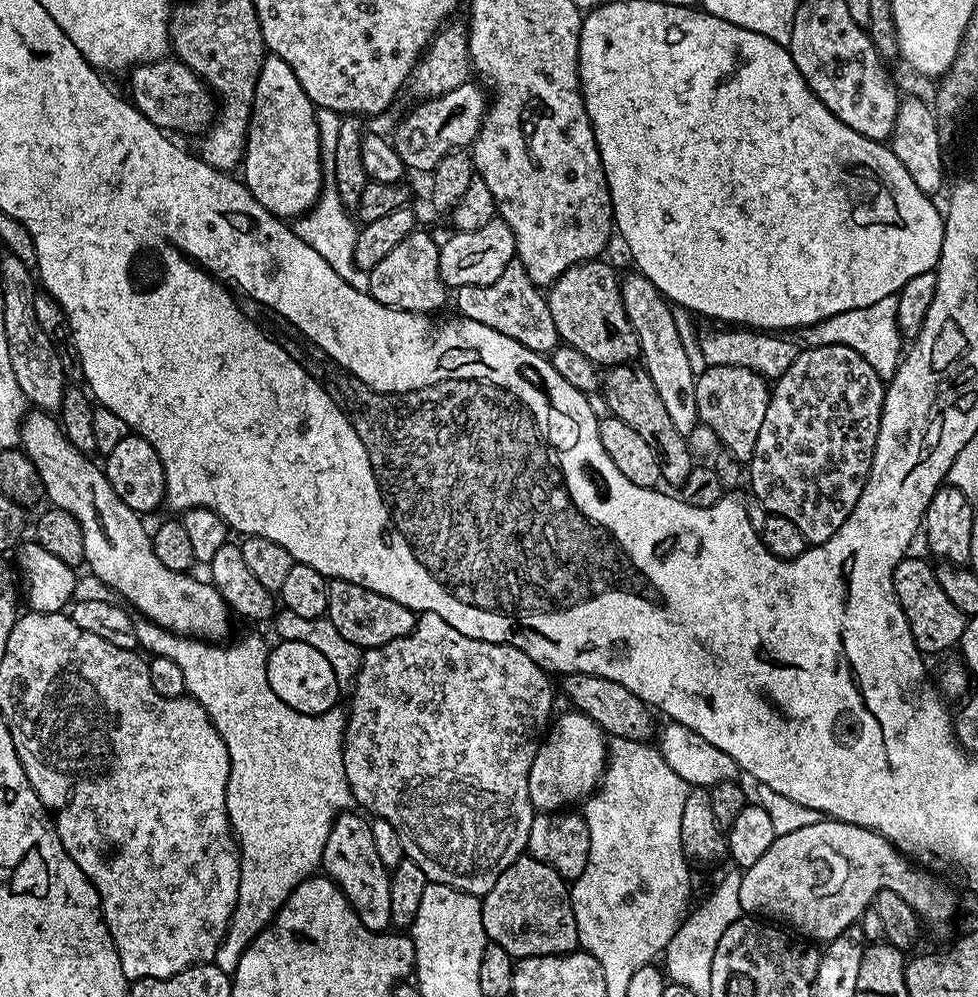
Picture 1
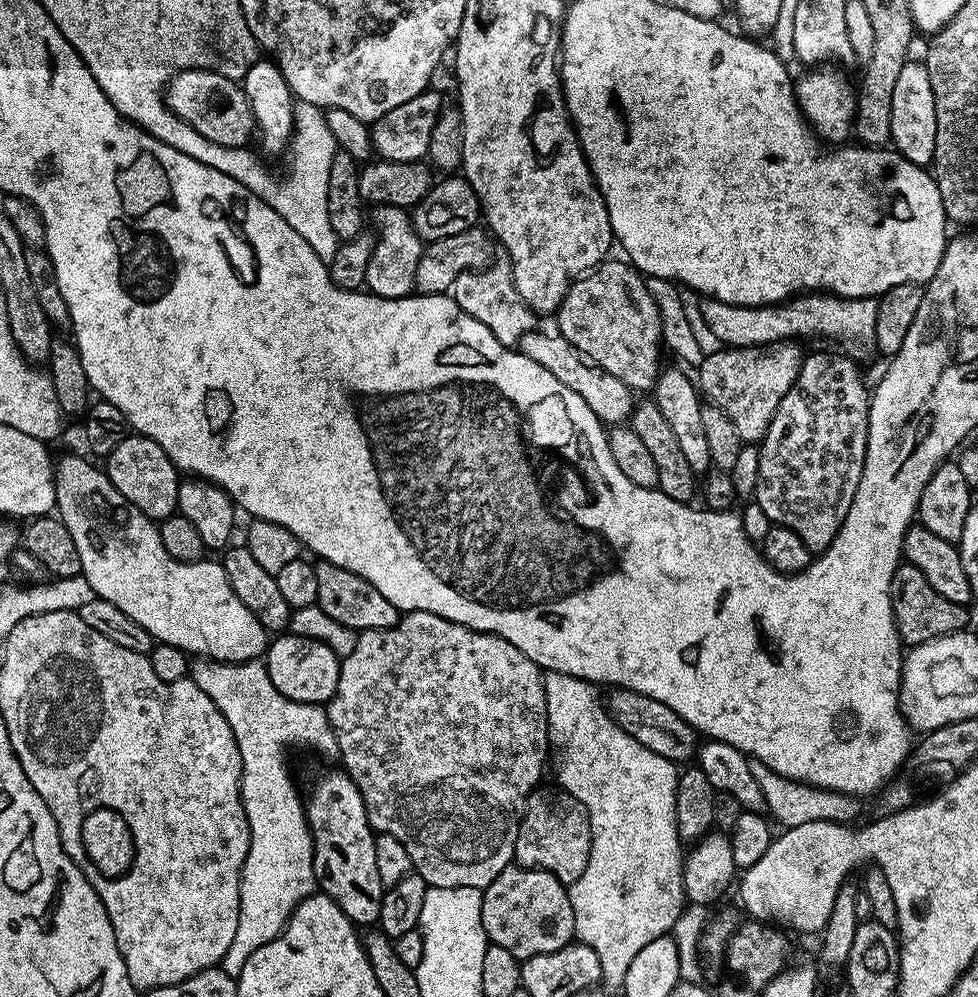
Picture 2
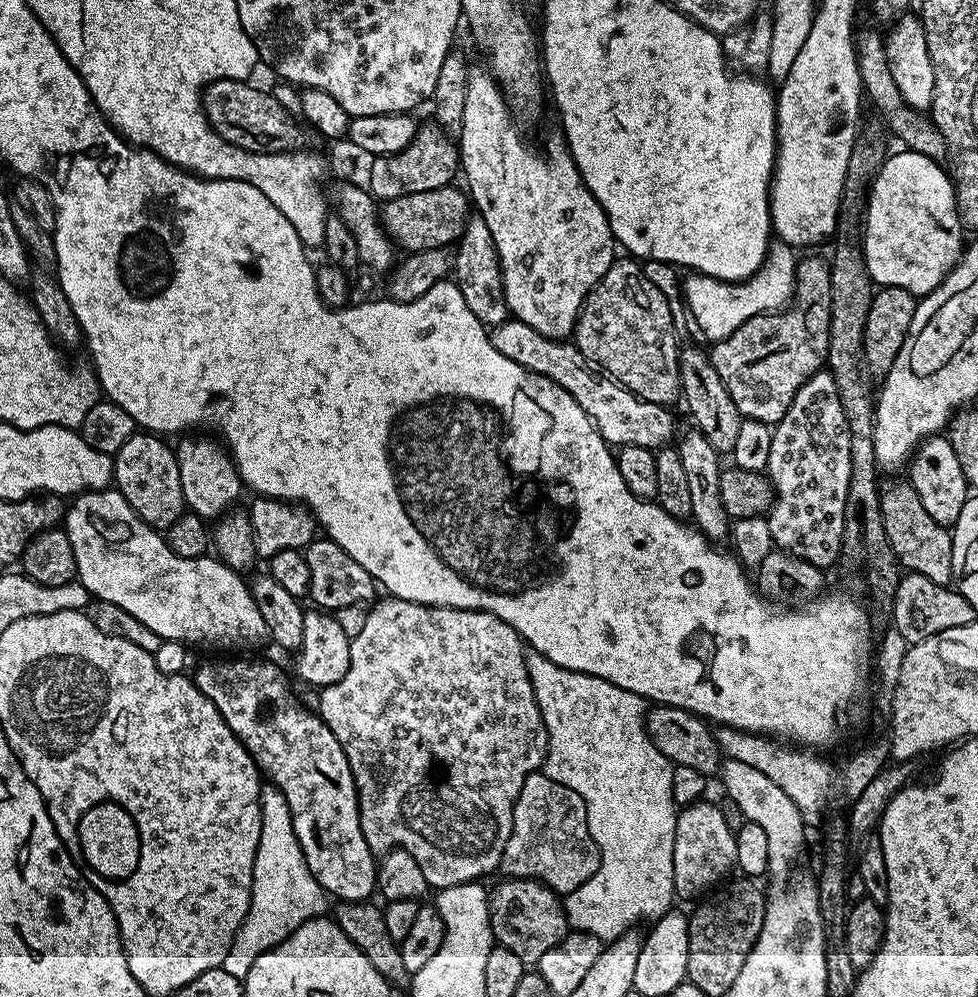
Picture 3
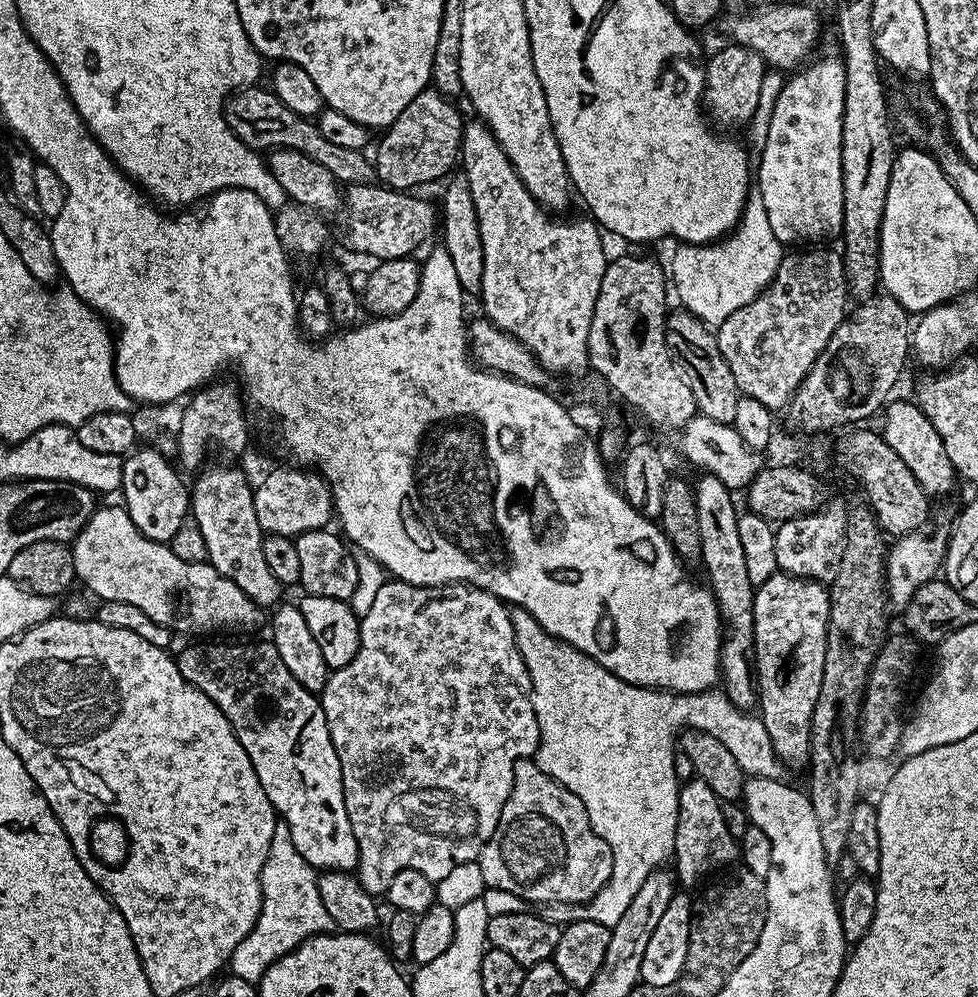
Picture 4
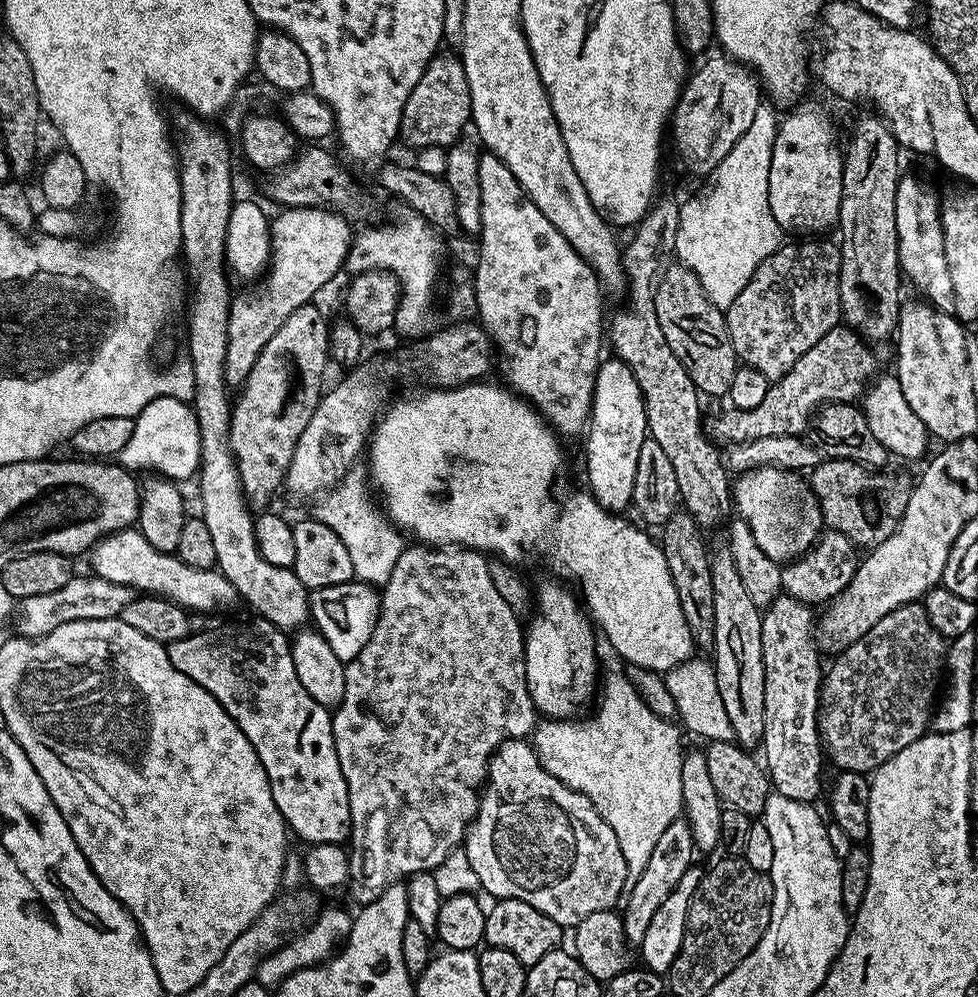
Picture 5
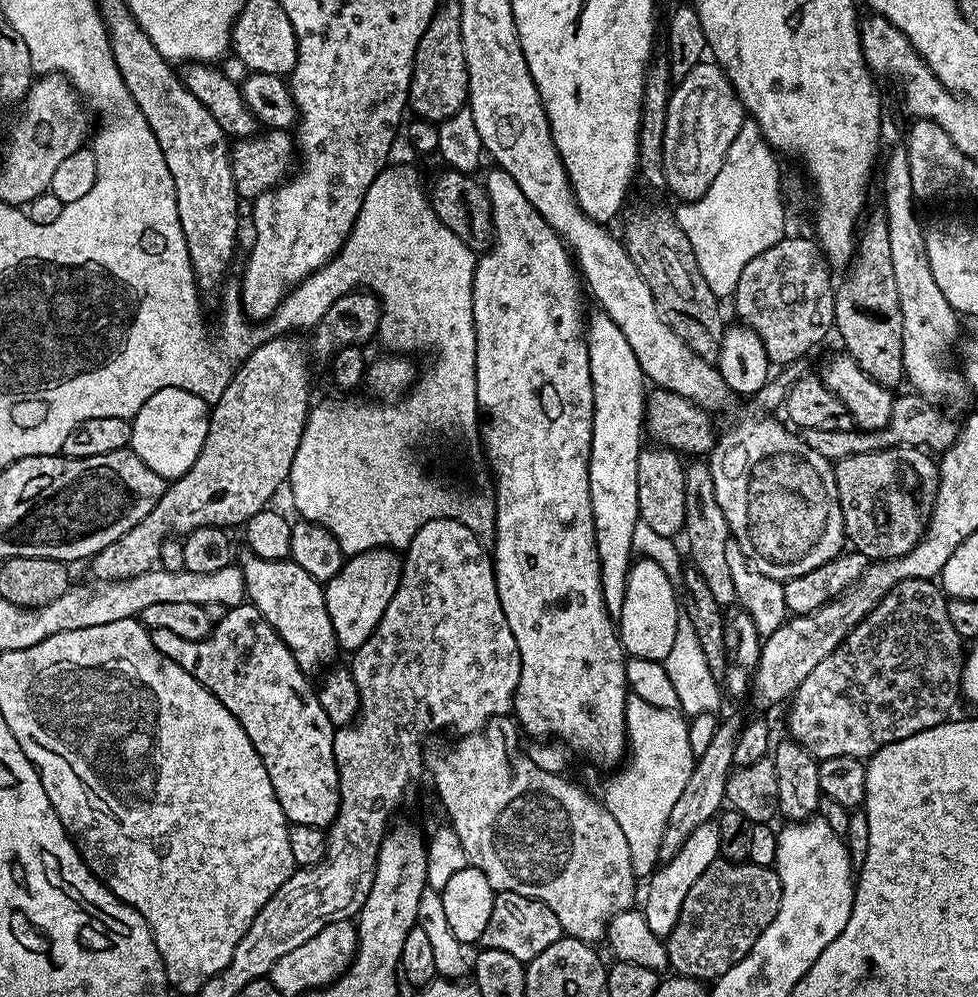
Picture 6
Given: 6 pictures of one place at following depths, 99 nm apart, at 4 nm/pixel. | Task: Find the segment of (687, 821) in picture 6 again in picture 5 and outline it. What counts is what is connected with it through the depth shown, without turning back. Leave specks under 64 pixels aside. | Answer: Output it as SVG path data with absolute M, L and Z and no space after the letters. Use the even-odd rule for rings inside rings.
M684 818L670 822L670 826L666 826L662 838L658 838L654 851L650 853L646 870L642 870L638 882L634 882L634 886L627 889L626 899L623 901L624 934L628 938L629 945L640 945L658 906L662 906L662 902L670 898L674 886L678 886L678 882L682 880L682 874L686 874L686 870L693 867L692 854L694 855L696 851L694 838L691 836L691 826Z

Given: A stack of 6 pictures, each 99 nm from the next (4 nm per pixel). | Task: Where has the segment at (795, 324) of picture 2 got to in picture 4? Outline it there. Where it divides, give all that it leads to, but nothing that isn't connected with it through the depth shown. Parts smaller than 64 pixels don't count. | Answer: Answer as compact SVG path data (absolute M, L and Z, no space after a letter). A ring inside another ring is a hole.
M750 198L744 204L744 212L740 215L740 222L736 225L734 231L723 237L719 242L713 242L711 244L684 244L672 256L672 272L670 268L670 284L676 288L680 288L680 300L681 305L686 306L687 311L695 312L696 316L702 321L703 324L709 326L719 326L722 322L726 322L726 318L730 318L730 314L734 314L734 310L742 310L742 306L746 306L750 302L754 302L754 298L758 298L760 291L765 288L767 284L774 278L774 274L778 270L780 259L786 254L785 245L781 244L778 238L774 236L773 227L769 226L766 214L766 207L759 198Z

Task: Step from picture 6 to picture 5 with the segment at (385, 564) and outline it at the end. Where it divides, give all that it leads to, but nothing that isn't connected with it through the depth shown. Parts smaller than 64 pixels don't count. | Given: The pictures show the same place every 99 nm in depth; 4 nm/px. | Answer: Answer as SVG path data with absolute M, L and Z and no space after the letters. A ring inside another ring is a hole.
M363 582L326 586L311 593L308 610L315 631L330 642L330 650L334 650L340 660L347 662L358 658L362 646L370 642L370 634L374 634L380 613L380 592L373 585Z

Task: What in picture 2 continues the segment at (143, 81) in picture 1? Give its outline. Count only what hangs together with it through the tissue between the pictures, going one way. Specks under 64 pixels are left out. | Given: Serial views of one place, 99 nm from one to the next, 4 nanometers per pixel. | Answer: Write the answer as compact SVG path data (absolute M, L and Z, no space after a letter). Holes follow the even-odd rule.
M188 68L176 73L164 89L164 103L182 122L194 126L202 138L210 138L210 142L218 142L218 146L246 148L257 135L256 119L243 87L213 69Z

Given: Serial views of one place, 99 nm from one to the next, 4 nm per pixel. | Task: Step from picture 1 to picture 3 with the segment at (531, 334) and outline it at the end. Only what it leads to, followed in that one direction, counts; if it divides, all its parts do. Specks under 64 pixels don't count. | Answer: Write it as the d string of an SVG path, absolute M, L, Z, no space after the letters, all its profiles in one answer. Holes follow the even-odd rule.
M479 214L469 215L459 239L454 244L452 272L454 283L458 290L462 290L462 298L466 298L466 306L470 306L470 314L474 314L480 324L495 326L509 319L510 313L504 301L498 250L494 246L494 237L490 235L490 230L486 230L486 222Z

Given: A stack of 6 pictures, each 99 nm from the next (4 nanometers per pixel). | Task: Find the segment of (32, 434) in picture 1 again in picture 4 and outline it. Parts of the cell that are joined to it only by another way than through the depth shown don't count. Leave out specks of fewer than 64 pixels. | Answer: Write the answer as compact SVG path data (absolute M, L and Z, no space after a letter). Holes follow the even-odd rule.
M122 506L99 507L71 545L77 581L84 584L101 601L128 602L150 615L152 621L166 625L180 634L196 630L250 630L262 620L263 611L234 582L218 574L211 564L184 562L169 545L146 538Z

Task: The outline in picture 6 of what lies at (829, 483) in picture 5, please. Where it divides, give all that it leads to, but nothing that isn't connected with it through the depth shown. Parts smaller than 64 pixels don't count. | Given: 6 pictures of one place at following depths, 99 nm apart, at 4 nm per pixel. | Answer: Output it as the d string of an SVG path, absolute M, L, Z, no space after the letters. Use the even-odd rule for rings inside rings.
M897 446L879 452L863 452L850 458L835 461L838 498L842 506L844 533L855 551L867 556L869 561L893 560L910 550L928 531L928 519L936 503L936 491L940 485L940 469L937 461L919 446Z

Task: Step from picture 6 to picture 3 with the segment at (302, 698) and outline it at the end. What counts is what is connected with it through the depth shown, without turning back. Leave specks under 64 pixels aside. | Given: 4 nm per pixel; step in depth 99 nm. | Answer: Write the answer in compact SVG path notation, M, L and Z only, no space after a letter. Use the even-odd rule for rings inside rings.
M216 660L213 664L204 664L197 670L194 675L194 682L198 686L198 690L202 690L202 694L206 694L206 698L210 698L210 702L214 702L214 706L218 710L218 714L222 714L222 718L226 722L226 726L230 726L230 730L238 739L243 742L244 749L252 756L256 767L260 769L265 777L270 779L271 787L277 788L278 791L286 798L286 806L290 806L290 814L294 822L294 834L298 838L298 842L304 851L306 858L306 866L310 866L310 874L314 874L314 878L321 884L325 893L329 897L335 898L337 901L345 900L368 900L371 892L377 891L376 886L376 870L378 860L370 850L370 846L366 844L366 838L362 834L362 826L359 825L360 803L356 797L356 783L352 777L350 770L350 762L346 762L346 754L342 750L342 746L338 742L338 738L334 738L334 734L330 730L330 726L326 726L326 722L315 711L312 712L308 708L303 708L296 701L296 696L292 693L292 688L288 685L288 680L284 677L284 672L276 664L271 664L268 660Z

